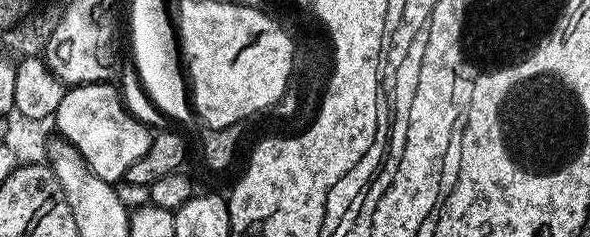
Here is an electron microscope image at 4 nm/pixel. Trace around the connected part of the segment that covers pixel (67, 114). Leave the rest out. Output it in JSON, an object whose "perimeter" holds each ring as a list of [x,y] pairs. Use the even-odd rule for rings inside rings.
{"perimeter":[[[114,83],[75,85],[67,88],[52,121],[53,124],[58,124],[57,132],[72,142],[76,151],[80,151],[89,169],[100,175],[100,179],[111,183],[121,182],[128,167],[132,167],[132,163],[136,163],[136,159],[140,159],[140,155],[144,155],[144,151],[148,151],[150,146],[151,130],[146,130],[126,110]]]}

